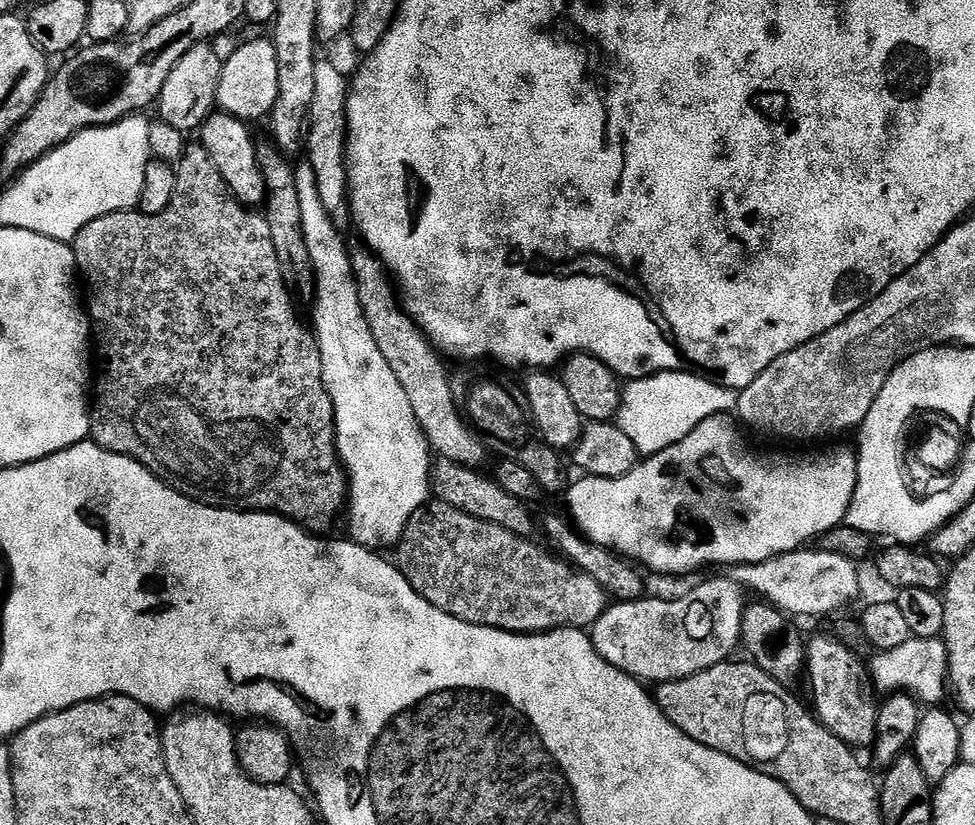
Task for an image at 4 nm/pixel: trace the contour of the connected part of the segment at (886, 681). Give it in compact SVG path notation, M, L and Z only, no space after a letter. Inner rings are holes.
M912 636L910 640L888 651L877 651L870 660L870 679L872 687L877 693L891 694L894 692L906 692L909 696L916 697L917 701L924 706L940 706L950 692L948 683L948 648L940 636L922 638Z

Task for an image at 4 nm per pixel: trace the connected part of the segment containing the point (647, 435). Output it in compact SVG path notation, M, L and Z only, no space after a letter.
M691 371L660 372L657 376L627 381L618 413L618 427L630 442L634 442L641 457L656 456L682 442L682 438L706 418L735 411L738 400L737 389L722 387L703 375Z

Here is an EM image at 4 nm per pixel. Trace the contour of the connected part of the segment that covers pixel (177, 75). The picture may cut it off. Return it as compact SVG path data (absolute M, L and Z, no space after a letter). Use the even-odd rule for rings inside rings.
M211 43L195 44L170 70L170 78L166 78L166 86L162 86L158 109L159 119L168 123L174 129L185 134L195 133L204 123L207 116L211 116L217 107L216 95L218 82L222 78L224 60L212 49Z

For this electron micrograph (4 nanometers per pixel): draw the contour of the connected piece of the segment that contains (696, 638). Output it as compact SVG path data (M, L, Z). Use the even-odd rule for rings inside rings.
M704 580L697 588L689 590L685 596L677 600L626 600L613 603L596 619L590 629L592 644L598 654L610 666L628 676L634 676L641 682L656 680L681 680L687 676L698 674L702 670L710 670L710 666L718 666L729 659L728 656L735 648L741 647L742 618L746 607L745 589L734 581Z

